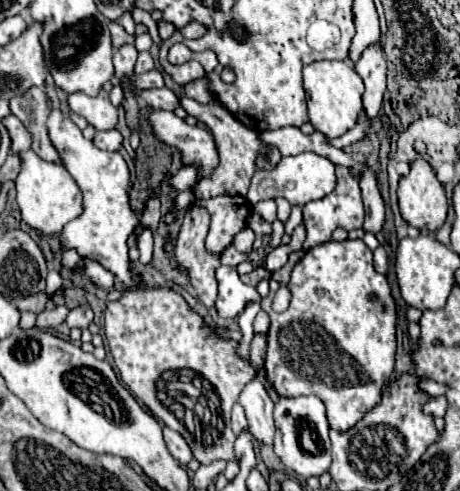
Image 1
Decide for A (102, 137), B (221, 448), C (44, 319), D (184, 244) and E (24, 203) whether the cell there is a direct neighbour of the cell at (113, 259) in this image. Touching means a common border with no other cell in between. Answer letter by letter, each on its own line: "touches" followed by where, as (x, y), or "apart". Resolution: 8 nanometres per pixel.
A: touches (102, 148)
B: touches (136, 290)
C: apart
D: apart
E: touches (81, 194)

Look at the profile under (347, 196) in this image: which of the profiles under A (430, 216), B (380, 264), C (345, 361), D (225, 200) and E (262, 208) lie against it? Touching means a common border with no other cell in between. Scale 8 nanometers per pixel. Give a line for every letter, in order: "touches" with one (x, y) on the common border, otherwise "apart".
A: apart
B: apart
C: touches (317, 244)
D: apart
E: apart

